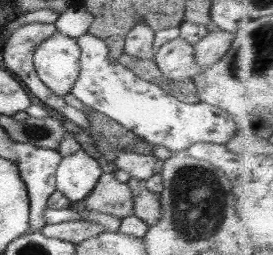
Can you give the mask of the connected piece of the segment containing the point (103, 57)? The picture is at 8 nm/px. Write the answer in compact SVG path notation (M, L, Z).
M86 33L76 43L81 49L80 74L70 93L80 103L105 114L146 142L177 153L187 151L197 142L226 144L236 134L236 119L230 114L226 115L221 108L205 102L181 102L156 84L138 79L120 61L110 63L109 49L100 38Z

